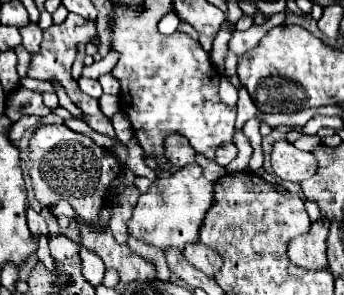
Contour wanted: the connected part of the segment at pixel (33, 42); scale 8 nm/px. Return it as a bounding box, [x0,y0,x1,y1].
[20,22,42,54]

